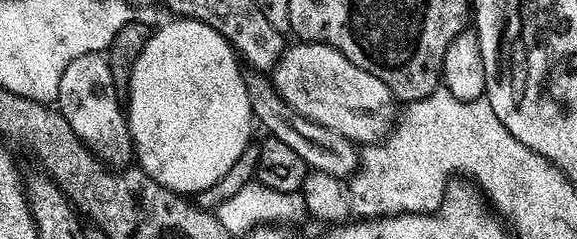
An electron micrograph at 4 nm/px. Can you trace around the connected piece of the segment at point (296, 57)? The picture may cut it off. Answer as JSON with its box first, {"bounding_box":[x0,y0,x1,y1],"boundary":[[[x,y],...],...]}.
{"bounding_box":[273,41,397,144],"boundary":[[[300,41],[299,46],[288,45],[279,57],[273,71],[273,85],[281,100],[286,106],[297,111],[301,116],[311,122],[321,124],[341,136],[345,136],[350,142],[356,144],[379,144],[395,130],[397,126],[397,99],[391,90],[377,76],[365,72],[365,68],[357,68],[344,56],[340,50],[331,46],[324,46],[321,42]]]}

